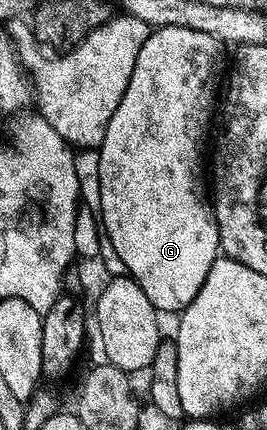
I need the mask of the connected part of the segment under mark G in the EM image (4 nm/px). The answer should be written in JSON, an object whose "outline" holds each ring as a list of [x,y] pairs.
{"outline":[[[158,27],[147,37],[146,45],[142,45],[138,53],[138,61],[134,65],[134,73],[130,77],[130,85],[126,85],[126,93],[114,109],[114,117],[110,117],[108,126],[104,128],[104,139],[98,148],[100,152],[99,176],[101,178],[101,211],[98,214],[99,222],[102,224],[103,234],[106,236],[107,244],[112,245],[112,251],[124,262],[125,272],[129,276],[135,271],[140,271],[140,278],[136,281],[146,293],[146,297],[156,306],[157,312],[176,311],[183,312],[184,308],[194,301],[198,289],[206,281],[206,273],[210,273],[210,265],[218,258],[220,251],[220,230],[216,224],[213,204],[204,196],[204,183],[206,187],[206,155],[204,159],[204,134],[212,123],[212,110],[218,107],[218,91],[216,86],[221,86],[220,62],[224,59],[225,48],[210,33],[198,33],[198,29],[186,29],[185,27]]]}

